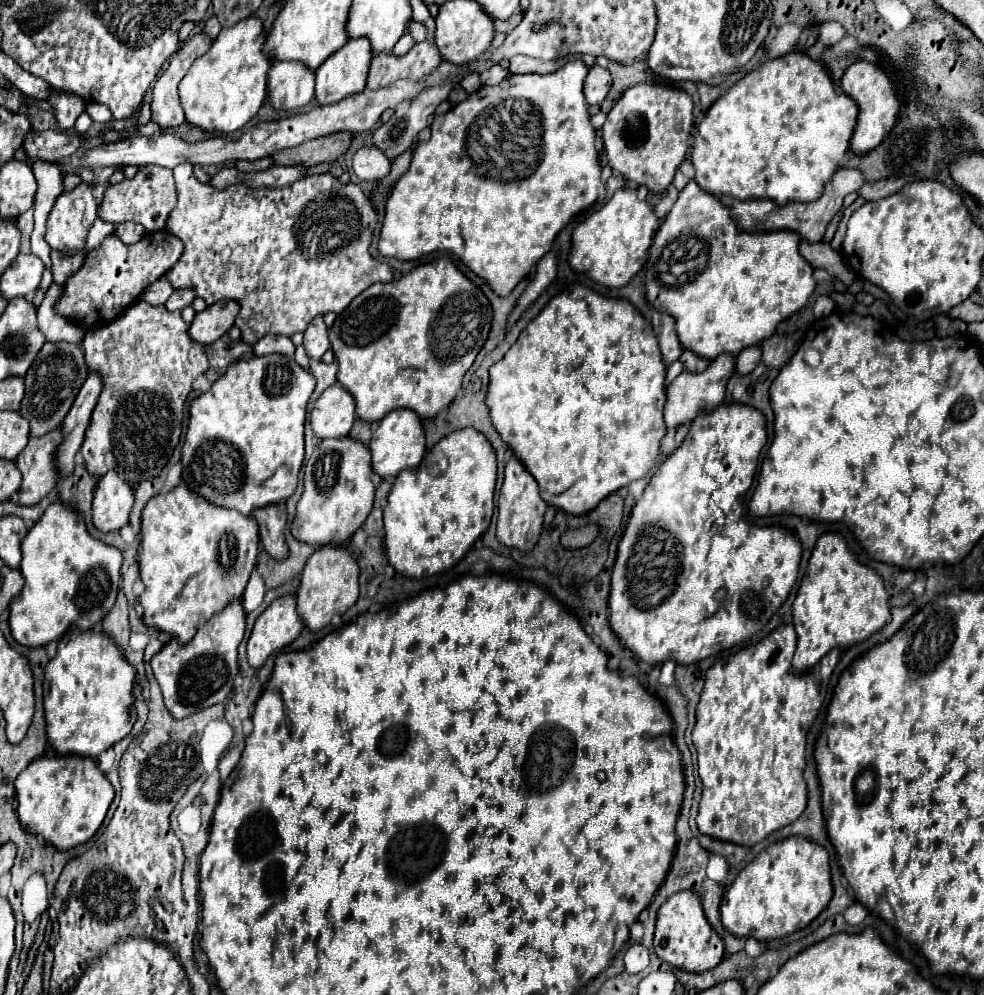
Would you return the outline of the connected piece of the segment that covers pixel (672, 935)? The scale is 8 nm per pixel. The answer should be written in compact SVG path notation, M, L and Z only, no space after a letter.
M689 891L675 893L667 903L661 905L657 913L653 949L661 961L689 973L703 973L713 969L715 965L721 963L725 953L721 937L707 923L699 897L695 897L695 893L689 893Z

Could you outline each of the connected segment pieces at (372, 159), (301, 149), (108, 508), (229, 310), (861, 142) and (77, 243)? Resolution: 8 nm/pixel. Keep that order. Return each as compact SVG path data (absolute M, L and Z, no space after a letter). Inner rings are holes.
M361 147L353 155L353 173L363 179L377 183L391 169L391 161L377 147Z
M341 131L341 133L331 133L325 137L311 139L303 145L283 149L271 155L275 165L303 165L303 167L313 167L323 161L337 161L349 147L351 143L351 133Z
M107 473L99 479L93 505L91 505L91 521L95 529L109 533L119 531L129 523L129 513L133 507L133 489L119 479L117 473Z
M219 301L195 315L189 325L189 335L201 345L211 345L233 327L237 313L239 305L235 301Z
M855 61L841 77L841 89L857 103L859 107L859 117L857 125L853 131L853 137L849 141L849 149L857 155L869 153L875 149L893 129L899 113L899 99L893 91L893 79L891 75L879 65L879 63L869 63L869 61Z
M89 183L77 185L73 191L65 191L57 197L45 229L45 241L51 249L67 255L81 253L85 249L87 231L97 217L97 201Z

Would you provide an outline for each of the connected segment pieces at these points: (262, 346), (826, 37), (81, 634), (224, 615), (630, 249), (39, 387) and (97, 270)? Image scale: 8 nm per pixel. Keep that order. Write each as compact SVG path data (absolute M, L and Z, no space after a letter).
M267 335L267 337L259 339L259 341L253 345L253 353L255 353L255 355L279 353L279 355L285 355L285 357L293 357L295 345L291 343L289 337L283 337L283 335Z
M823 23L817 27L817 39L823 45L833 45L845 37L845 29L839 23Z
M71 629L63 635L57 647L57 655L45 667L45 723L47 739L57 755L77 755L97 759L105 749L129 735L135 723L133 689L135 667L127 663L115 641L97 631Z
M241 601L227 605L221 613L211 617L197 629L191 643L179 645L171 639L163 649L151 659L153 675L161 685L165 707L177 719L193 715L205 707L223 703L233 689L233 679L239 673L237 647L245 633L245 611Z
M619 189L599 211L573 229L569 265L605 287L623 287L641 271L657 227L659 221L649 203L639 201L635 189Z
M45 343L39 355L35 357L29 373L25 375L25 397L21 401L21 415L27 417L33 437L43 437L51 429L59 429L65 415L69 413L81 385L87 379L87 365L79 345L69 343Z
M157 233L149 239L143 237L135 245L125 245L117 235L109 235L97 249L85 255L83 267L67 279L63 293L55 303L55 311L75 321L83 329L91 331L103 327L125 313L127 307L133 305L151 283L163 277L179 261L181 253L181 241L169 233Z

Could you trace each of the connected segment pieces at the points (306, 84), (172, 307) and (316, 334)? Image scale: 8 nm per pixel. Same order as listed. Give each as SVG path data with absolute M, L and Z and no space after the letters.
M273 61L267 73L267 95L275 109L305 107L315 93L315 73L299 61Z
M175 289L173 295L165 303L165 309L167 311L181 311L183 307L191 305L193 299L195 299L195 293L191 289Z
M315 317L305 331L303 347L311 359L321 359L323 353L329 349L329 337L327 337L327 327L323 323L323 317Z

